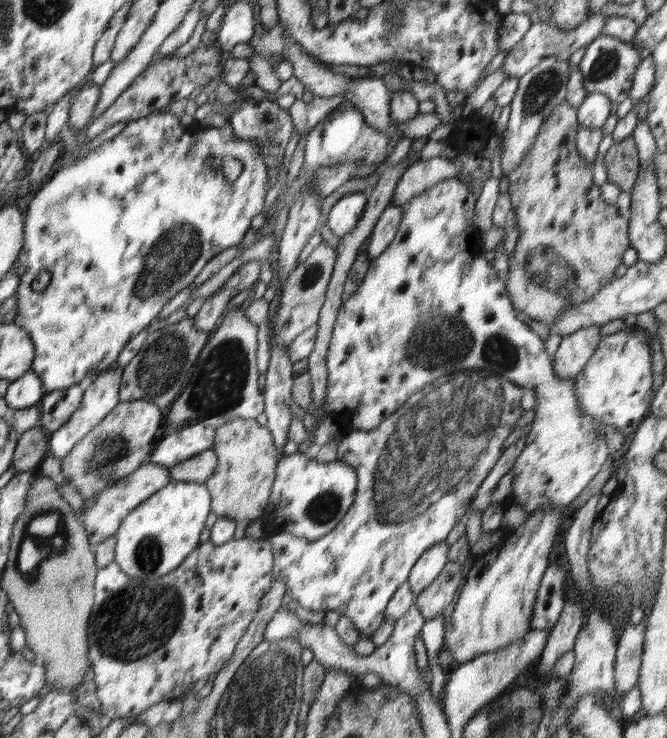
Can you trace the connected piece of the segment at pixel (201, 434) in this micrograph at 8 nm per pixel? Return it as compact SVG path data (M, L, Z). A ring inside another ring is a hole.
M194 423L194 426L188 426L182 432L170 434L162 442L157 442L158 448L149 455L147 462L170 469L176 464L212 449L214 443L214 428L206 428L204 424Z

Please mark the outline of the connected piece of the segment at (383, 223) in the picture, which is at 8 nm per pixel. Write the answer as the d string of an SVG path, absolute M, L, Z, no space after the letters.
M392 204L382 211L370 235L370 244L367 249L368 259L380 257L380 254L383 254L394 240L401 223L402 213L401 205Z

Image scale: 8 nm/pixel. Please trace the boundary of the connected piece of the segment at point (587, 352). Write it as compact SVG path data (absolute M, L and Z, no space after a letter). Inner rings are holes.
M593 324L566 335L553 354L553 371L558 378L566 380L575 377L588 362L600 344L601 325Z

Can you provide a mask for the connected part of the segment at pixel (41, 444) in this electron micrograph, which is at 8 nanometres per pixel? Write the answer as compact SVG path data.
M40 426L23 432L19 436L15 459L10 470L15 473L39 469L50 452L50 434Z

